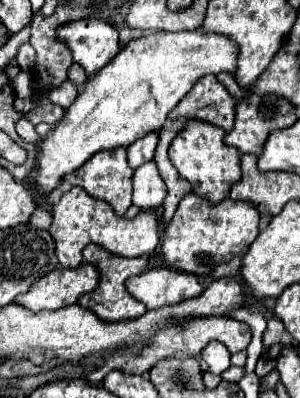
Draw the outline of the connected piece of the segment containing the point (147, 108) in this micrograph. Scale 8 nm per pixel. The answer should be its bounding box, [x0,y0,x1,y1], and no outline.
[39,30,237,194]

